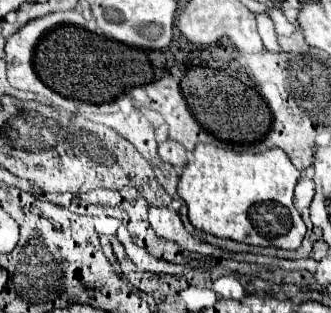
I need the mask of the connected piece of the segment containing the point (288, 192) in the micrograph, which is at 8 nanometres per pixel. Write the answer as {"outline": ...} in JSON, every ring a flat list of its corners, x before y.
{"outline":[[198,143,178,179,178,195,188,205,188,217,196,229,248,245,298,249,306,233,306,225,292,203,298,177,300,171,278,147,262,153,238,153]]}

